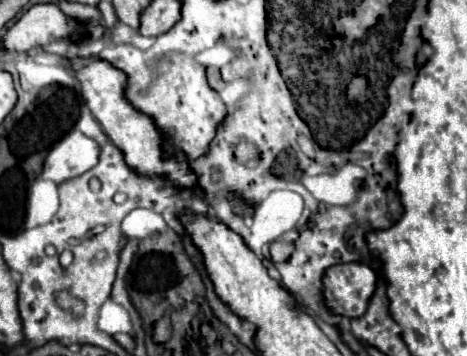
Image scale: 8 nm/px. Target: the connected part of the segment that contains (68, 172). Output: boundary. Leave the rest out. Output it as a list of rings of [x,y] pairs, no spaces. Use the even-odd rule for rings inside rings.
[[[72,130],[49,152],[42,178],[54,180],[56,184],[76,178],[98,164],[100,144],[94,138],[84,136],[78,130]]]

